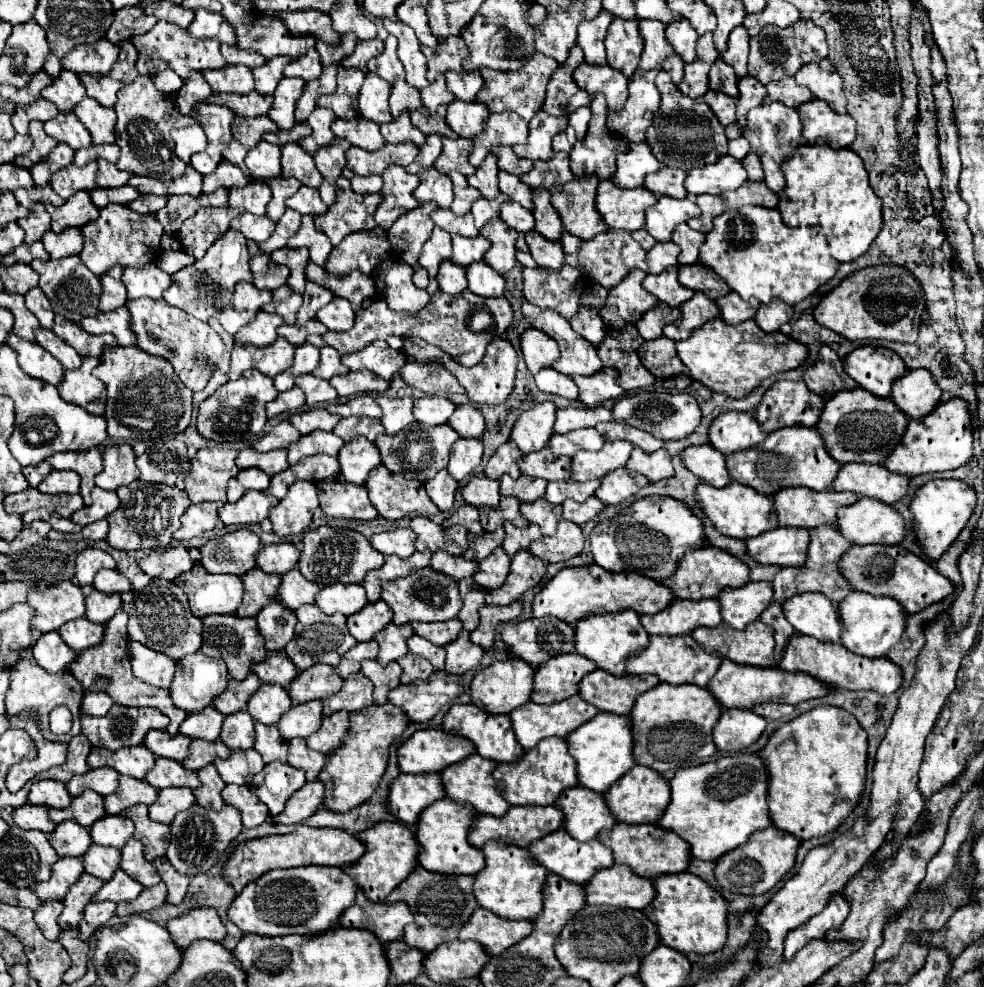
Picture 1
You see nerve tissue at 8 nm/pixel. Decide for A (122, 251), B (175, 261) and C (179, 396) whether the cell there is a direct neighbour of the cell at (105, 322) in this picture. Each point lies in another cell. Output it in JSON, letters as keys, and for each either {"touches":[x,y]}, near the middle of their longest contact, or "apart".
{"A":"apart","B":"apart","C":{"touches":[125,345]}}

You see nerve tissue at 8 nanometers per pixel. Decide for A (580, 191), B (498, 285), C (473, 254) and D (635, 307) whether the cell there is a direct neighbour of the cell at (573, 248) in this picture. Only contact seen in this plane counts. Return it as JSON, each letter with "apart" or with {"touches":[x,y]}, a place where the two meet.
{"A":{"touches":[584,239]},"B":"apart","C":"apart","D":{"touches":[628,273]}}

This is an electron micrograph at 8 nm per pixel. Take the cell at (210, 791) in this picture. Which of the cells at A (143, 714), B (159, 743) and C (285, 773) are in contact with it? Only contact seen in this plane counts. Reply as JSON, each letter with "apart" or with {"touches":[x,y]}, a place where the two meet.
{"A":"apart","B":"apart","C":"apart"}

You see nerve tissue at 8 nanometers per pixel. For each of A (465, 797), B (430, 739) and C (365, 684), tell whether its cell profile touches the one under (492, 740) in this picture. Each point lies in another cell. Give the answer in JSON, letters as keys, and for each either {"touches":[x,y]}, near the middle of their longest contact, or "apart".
{"A":{"touches":[486,757]},"B":{"touches":[460,737]},"C":"apart"}

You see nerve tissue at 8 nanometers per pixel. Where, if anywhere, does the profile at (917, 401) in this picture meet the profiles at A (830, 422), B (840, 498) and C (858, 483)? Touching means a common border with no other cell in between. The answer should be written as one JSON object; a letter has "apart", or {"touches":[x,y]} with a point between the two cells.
{"A":{"touches":[898,408]},"B":"apart","C":"apart"}

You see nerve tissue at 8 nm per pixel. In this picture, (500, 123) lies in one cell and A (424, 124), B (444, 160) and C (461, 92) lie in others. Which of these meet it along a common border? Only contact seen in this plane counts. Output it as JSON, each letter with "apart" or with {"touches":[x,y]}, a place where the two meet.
{"A":"apart","B":{"touches":[469,153]},"C":"apart"}

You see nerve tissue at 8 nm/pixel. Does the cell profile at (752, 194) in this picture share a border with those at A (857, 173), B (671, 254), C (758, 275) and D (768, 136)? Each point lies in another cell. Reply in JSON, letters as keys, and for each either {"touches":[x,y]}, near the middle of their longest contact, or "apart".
{"A":{"touches":[778,200]},"B":"apart","C":{"touches":[754,205]},"D":{"touches":[768,187]}}

